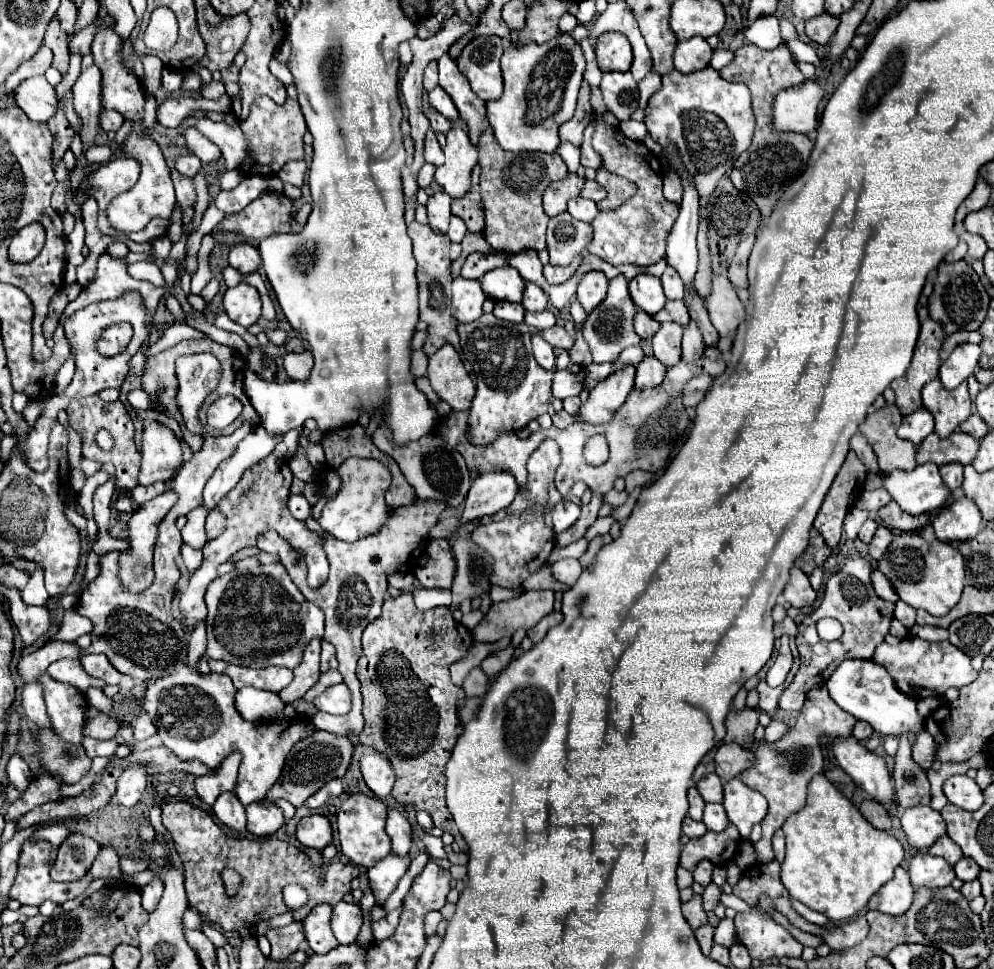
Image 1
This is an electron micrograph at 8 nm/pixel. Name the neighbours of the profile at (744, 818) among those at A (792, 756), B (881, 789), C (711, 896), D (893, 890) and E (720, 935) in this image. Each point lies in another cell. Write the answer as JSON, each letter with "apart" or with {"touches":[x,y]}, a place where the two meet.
{"A":{"touches":[760,793]},"B":"apart","C":"apart","D":"apart","E":"apart"}

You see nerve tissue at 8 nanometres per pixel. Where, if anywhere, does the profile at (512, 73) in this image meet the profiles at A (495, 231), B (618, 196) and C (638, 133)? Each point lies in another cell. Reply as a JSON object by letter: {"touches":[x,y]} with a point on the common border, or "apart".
{"A":{"touches":[516,152]},"B":"apart","C":"apart"}

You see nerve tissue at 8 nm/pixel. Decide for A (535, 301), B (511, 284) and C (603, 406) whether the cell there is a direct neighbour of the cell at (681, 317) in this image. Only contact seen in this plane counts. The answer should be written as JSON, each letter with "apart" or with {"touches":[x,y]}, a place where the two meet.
{"A":"apart","B":"apart","C":"apart"}

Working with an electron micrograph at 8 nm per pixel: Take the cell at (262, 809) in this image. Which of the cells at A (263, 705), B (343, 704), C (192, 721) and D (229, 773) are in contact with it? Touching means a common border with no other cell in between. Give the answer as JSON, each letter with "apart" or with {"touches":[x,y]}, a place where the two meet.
{"A":"apart","B":"apart","C":{"touches":[255,801]},"D":"apart"}

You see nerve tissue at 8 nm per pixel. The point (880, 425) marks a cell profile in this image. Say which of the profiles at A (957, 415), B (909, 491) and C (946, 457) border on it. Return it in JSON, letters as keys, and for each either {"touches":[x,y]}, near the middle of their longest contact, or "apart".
{"A":"apart","B":{"touches":[899,470]},"C":{"touches":[915,456]}}

